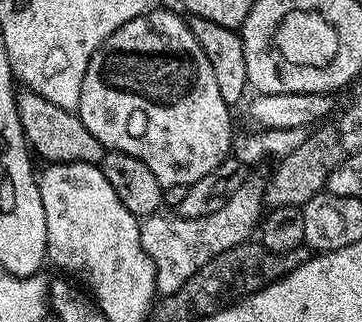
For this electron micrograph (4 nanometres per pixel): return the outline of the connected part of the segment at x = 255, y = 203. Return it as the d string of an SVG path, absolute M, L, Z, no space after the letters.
M250 180L218 212L210 212L210 216L197 218L160 218L153 216L140 222L140 239L146 256L156 269L156 288L161 295L173 294L198 272L214 256L226 252L226 248L234 248L238 244L249 241L257 229L266 206L266 194L263 189L255 186L255 181Z

